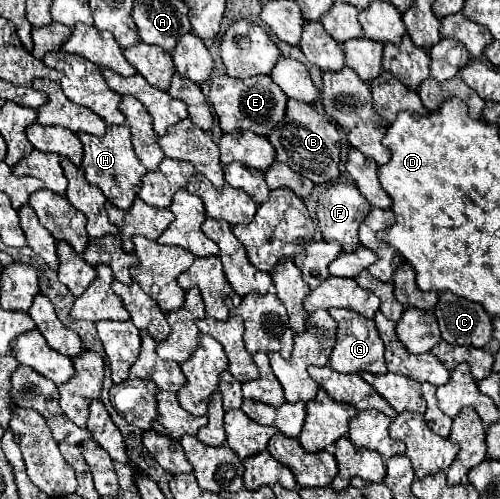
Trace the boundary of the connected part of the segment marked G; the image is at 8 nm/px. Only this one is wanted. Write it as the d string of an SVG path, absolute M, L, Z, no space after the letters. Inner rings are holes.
M329 309L329 315L335 317L335 321L339 325L337 343L331 351L329 365L339 373L361 373L361 371L369 371L375 375L387 373L387 367L383 361L383 341L379 339L379 333L377 333L373 321L361 317L359 313L355 313L351 309Z

